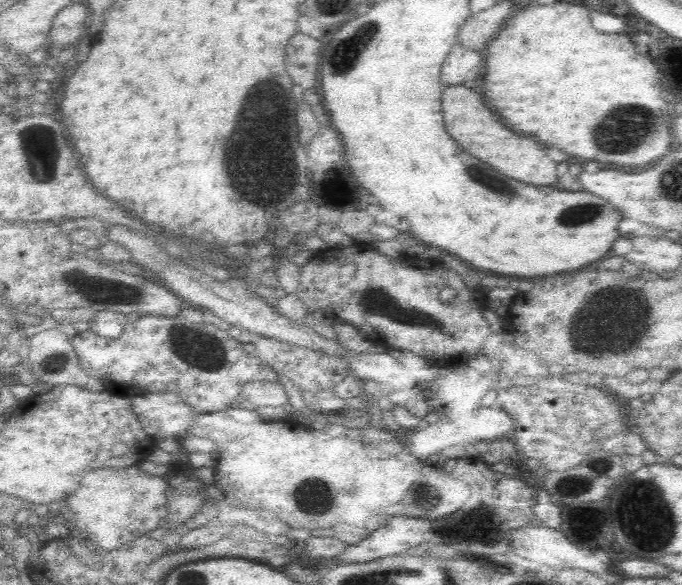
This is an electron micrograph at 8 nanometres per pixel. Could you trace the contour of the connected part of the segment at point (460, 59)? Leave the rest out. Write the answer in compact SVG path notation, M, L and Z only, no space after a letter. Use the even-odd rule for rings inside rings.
M456 46L442 66L442 86L458 86L476 80L482 68L482 56L472 50Z

